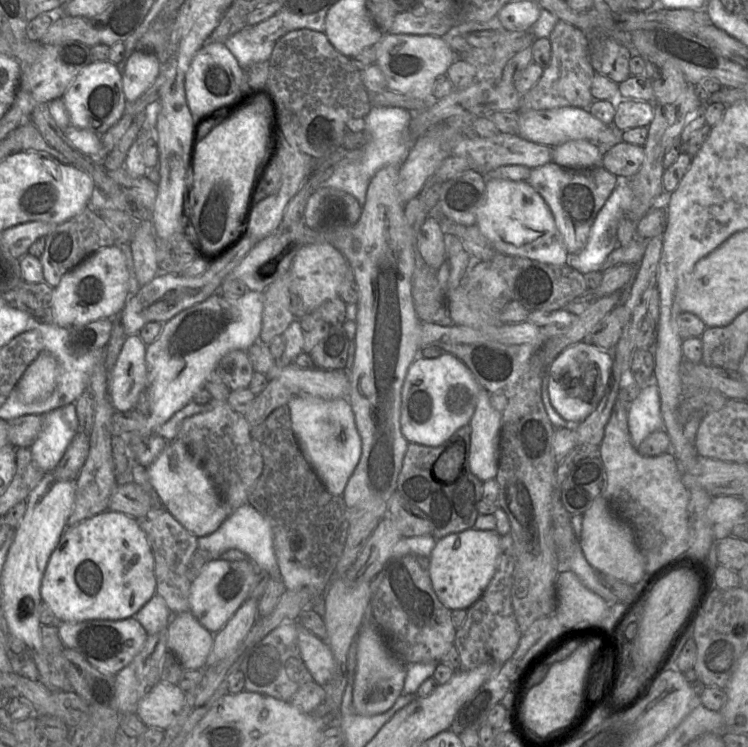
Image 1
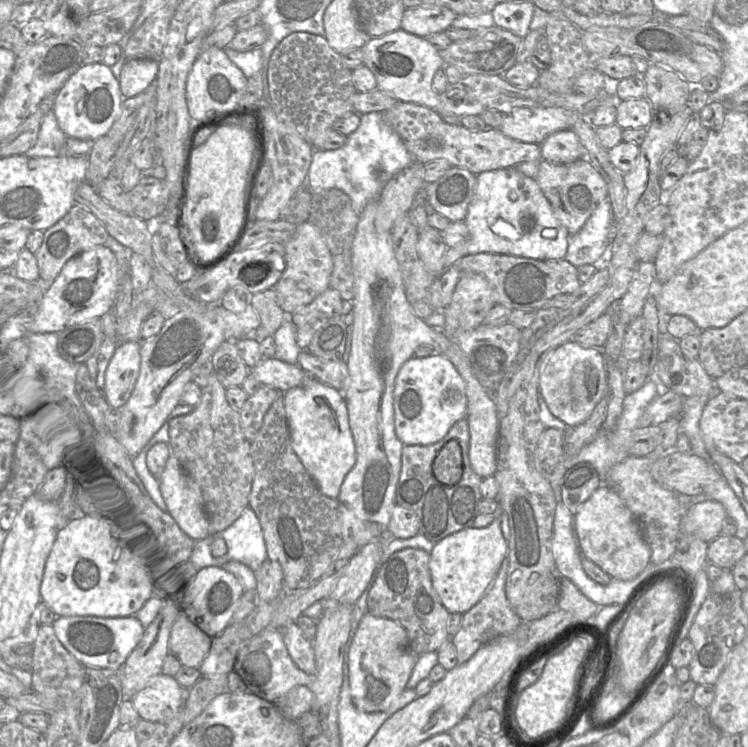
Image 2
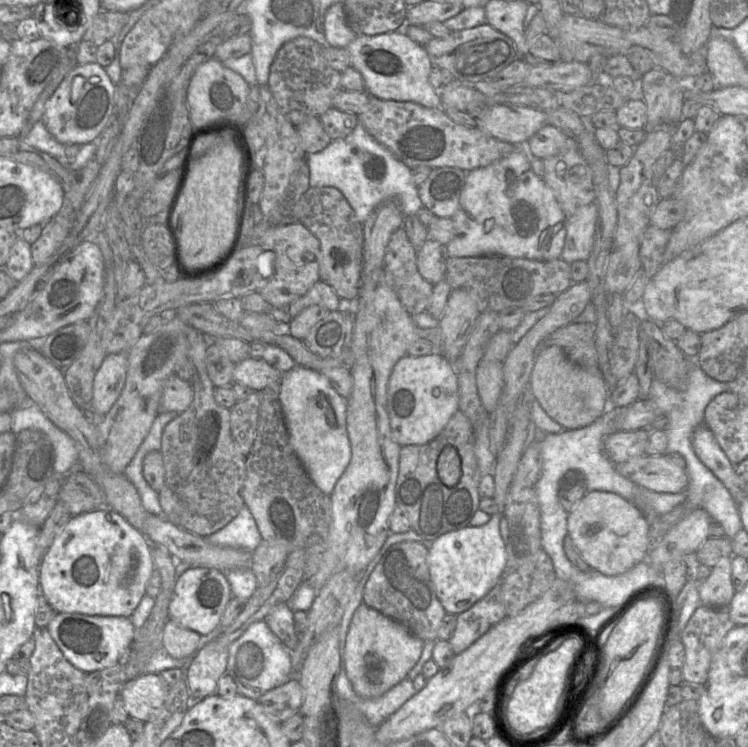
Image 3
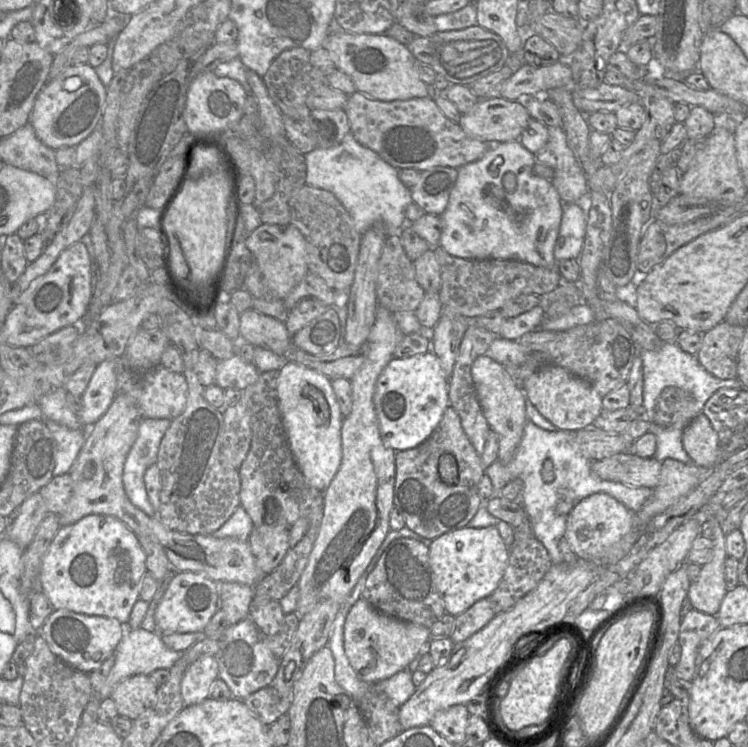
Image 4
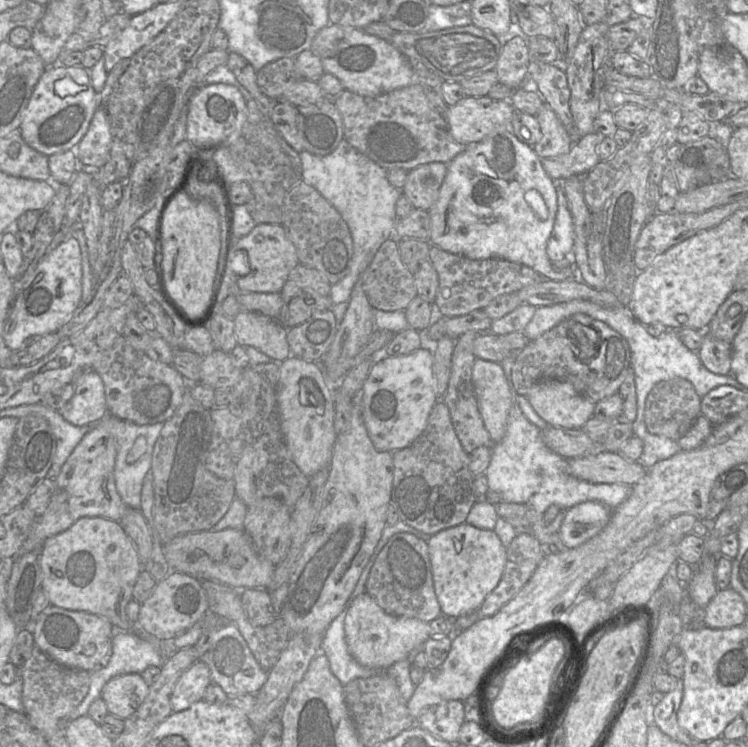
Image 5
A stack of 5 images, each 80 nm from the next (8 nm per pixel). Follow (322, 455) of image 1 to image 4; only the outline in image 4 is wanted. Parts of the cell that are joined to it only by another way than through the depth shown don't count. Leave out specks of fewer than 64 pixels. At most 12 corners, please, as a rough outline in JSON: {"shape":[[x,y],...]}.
{"shape":[[288,361],[278,406],[307,483],[325,491],[342,460],[331,380]]}

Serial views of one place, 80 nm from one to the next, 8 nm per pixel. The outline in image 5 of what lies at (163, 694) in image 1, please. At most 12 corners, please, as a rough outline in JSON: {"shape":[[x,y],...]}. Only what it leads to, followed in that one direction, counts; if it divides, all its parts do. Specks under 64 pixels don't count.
{"shape":[[139,673],[112,678],[101,698],[109,714],[125,720],[149,688]]}

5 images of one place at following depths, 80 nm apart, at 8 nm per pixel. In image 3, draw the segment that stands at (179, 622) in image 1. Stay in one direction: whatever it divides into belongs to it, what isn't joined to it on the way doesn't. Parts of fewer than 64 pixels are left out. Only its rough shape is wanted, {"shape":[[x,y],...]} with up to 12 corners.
{"shape":[[168,620],[161,634],[165,651],[190,660],[203,646],[197,632]]}

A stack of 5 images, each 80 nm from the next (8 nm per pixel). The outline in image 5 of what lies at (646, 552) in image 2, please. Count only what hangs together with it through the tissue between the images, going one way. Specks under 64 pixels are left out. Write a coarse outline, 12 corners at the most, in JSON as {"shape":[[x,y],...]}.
{"shape":[[587,501],[566,510],[562,543],[576,548],[609,522],[607,506]]}

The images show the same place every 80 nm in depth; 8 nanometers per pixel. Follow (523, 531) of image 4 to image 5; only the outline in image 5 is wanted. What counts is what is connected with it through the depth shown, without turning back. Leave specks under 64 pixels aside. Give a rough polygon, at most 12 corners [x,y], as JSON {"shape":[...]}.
{"shape":[[531,533],[507,548],[500,582],[478,609],[492,616],[529,581],[544,557]]}

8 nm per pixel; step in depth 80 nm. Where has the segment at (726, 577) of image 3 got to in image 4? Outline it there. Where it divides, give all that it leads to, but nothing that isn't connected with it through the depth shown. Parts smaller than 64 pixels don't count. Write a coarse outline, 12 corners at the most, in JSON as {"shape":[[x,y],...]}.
{"shape":[[694,518],[712,527],[713,557],[692,581],[687,601],[692,609],[715,615],[727,593],[725,537],[717,518]]}

